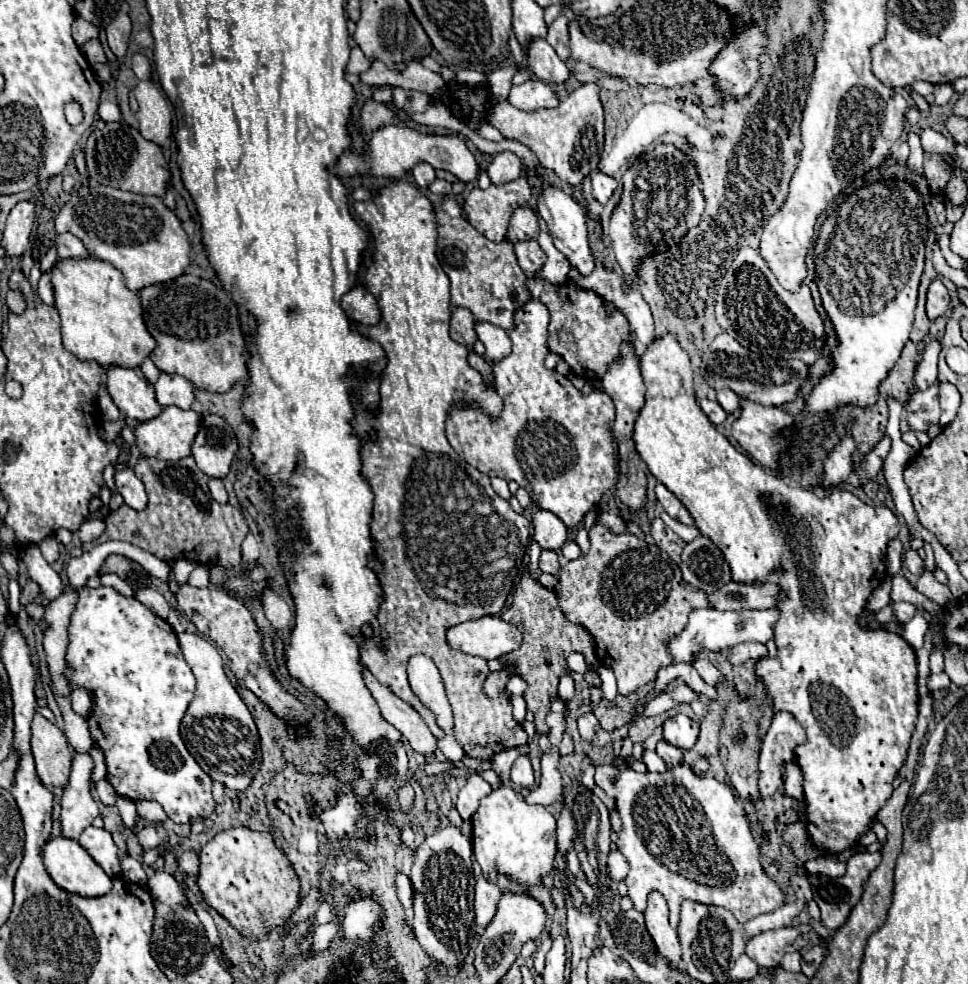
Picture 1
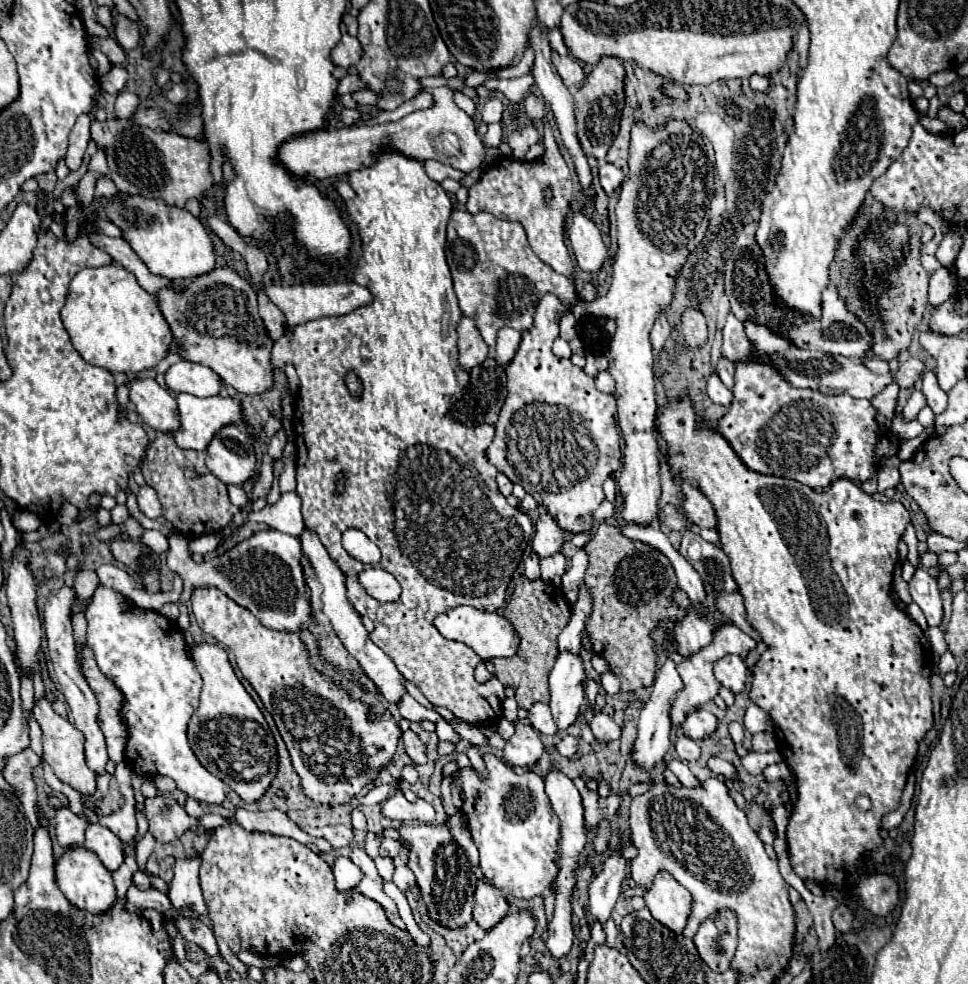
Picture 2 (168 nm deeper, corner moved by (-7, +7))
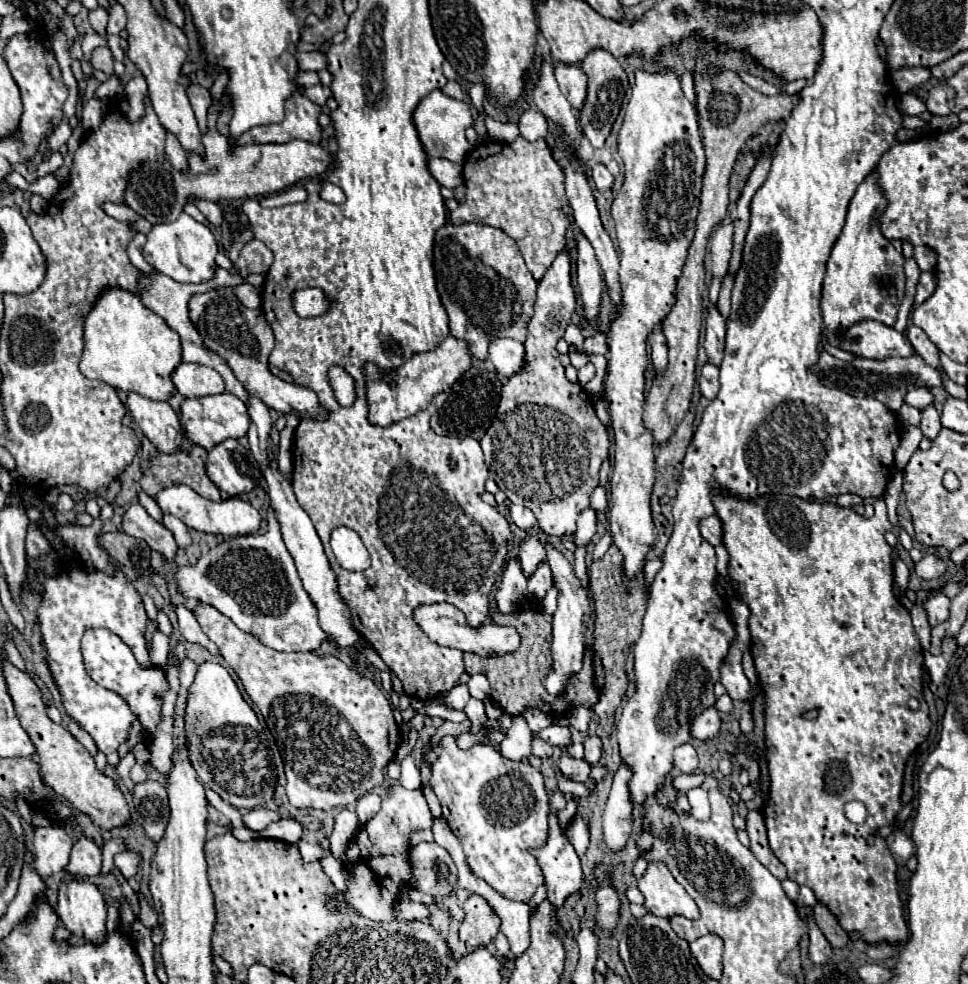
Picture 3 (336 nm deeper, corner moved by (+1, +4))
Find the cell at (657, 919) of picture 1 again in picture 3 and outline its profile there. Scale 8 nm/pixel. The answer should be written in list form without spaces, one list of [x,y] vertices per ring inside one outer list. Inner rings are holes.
[[[649,864],[647,872],[639,880],[639,890],[645,896],[645,908],[657,918],[685,916],[689,920],[699,918],[699,908],[681,884],[675,882],[665,864]]]

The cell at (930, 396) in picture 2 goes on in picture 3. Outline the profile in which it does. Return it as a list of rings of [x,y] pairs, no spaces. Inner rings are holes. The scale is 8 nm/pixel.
[[[929,404],[929,406],[925,406],[925,408],[921,410],[921,424],[919,424],[919,428],[921,428],[923,434],[925,434],[927,438],[931,438],[931,440],[939,434],[941,422],[939,422],[939,412],[937,412],[937,408],[935,408],[933,404]]]

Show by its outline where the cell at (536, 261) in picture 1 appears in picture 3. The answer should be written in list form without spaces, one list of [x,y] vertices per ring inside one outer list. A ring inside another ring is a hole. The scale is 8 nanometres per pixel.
[[[517,138],[511,144],[487,142],[475,146],[463,166],[467,198],[451,212],[453,224],[481,222],[501,228],[517,244],[527,268],[539,282],[553,264],[553,258],[565,250],[565,232],[569,226],[569,202],[563,186],[563,172],[551,158],[547,142],[525,142]]]

